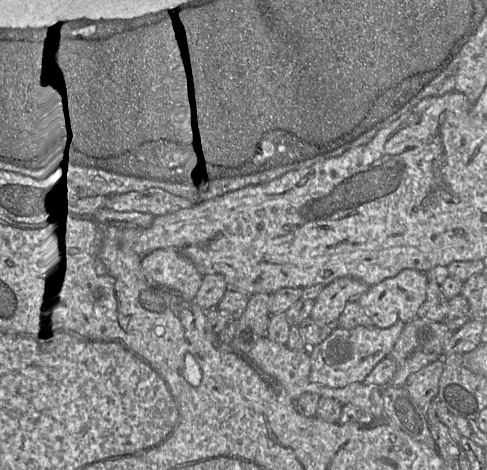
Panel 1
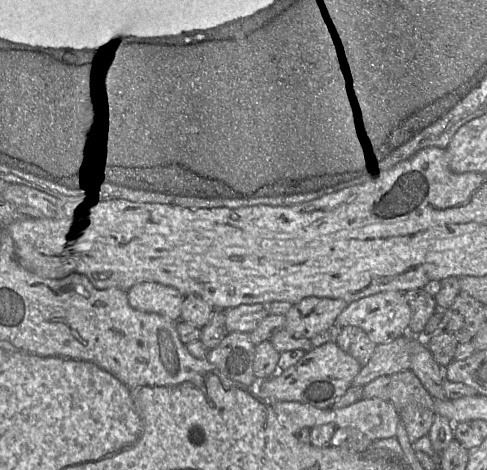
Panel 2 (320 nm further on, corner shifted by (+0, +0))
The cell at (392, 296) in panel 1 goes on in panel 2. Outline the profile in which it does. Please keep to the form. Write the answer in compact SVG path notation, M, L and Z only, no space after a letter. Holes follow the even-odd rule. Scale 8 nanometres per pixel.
M398 291L379 292L350 302L336 319L336 326L361 328L376 345L390 343L408 333L411 309L404 294Z

